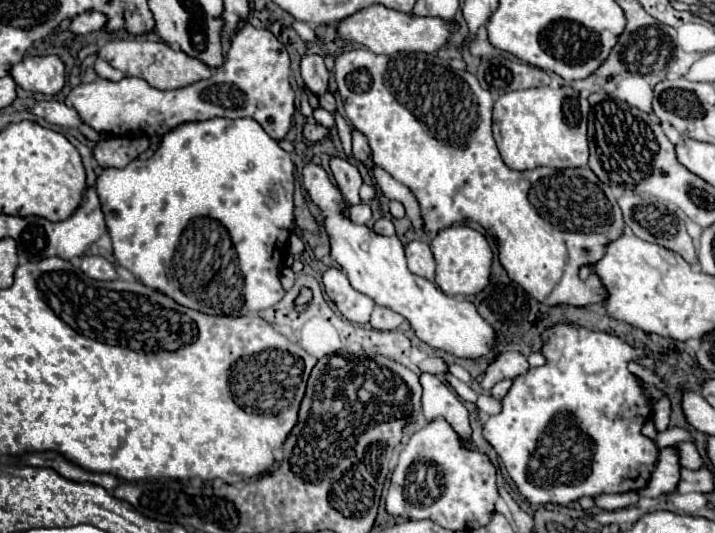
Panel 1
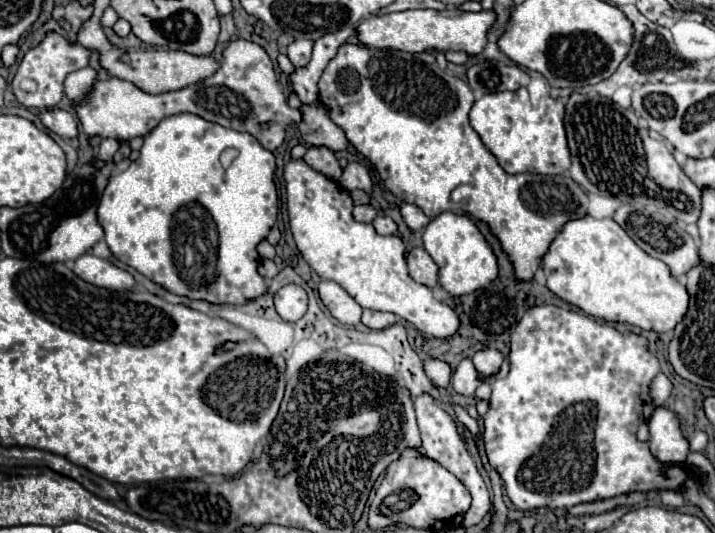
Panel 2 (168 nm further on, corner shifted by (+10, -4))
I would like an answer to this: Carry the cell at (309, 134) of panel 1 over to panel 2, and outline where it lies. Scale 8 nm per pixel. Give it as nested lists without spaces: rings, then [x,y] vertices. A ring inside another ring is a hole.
[[[316,100],[312,104],[302,104],[302,122],[298,124],[302,140],[308,146],[326,146],[334,152],[348,148],[348,138],[344,136],[344,130],[338,128],[322,108],[322,104]]]

